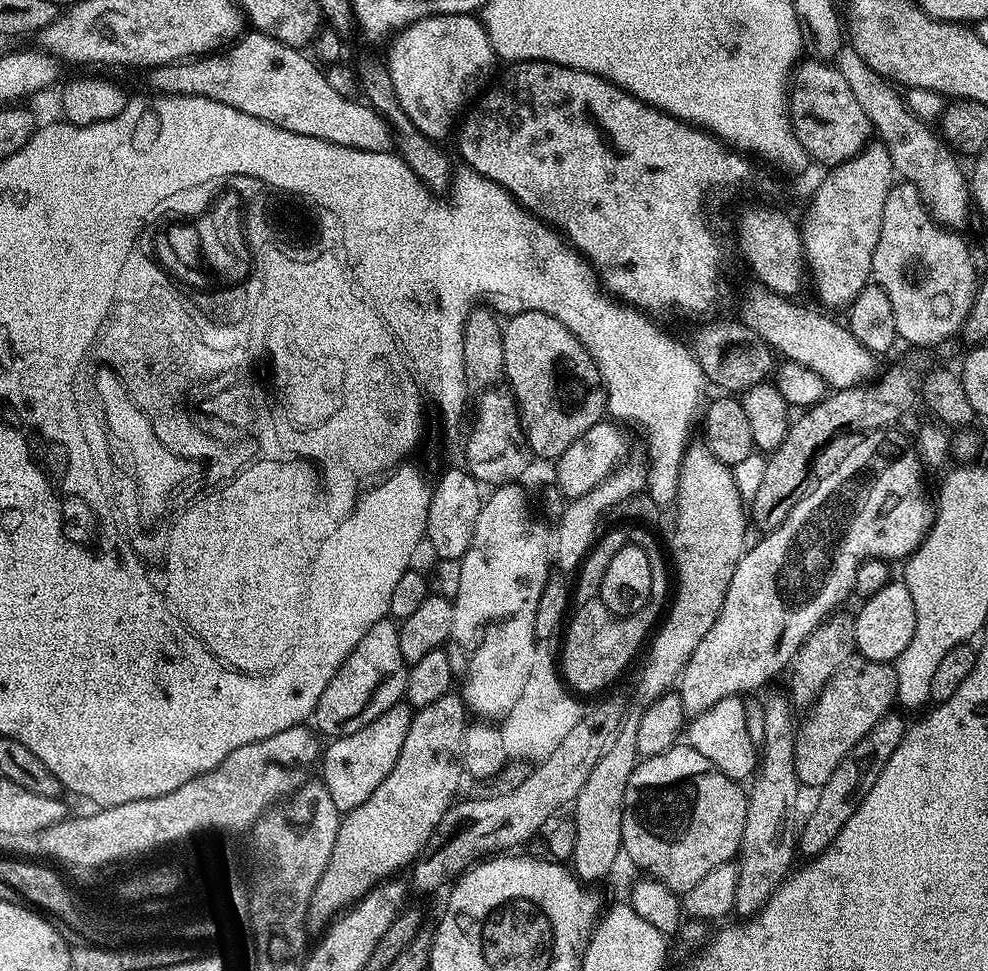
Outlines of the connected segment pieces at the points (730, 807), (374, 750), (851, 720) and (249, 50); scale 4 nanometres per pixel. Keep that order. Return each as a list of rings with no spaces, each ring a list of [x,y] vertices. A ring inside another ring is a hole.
[[[677,743],[675,748],[662,754],[645,756],[639,761],[626,782],[626,798],[622,810],[622,852],[629,856],[652,880],[662,883],[672,892],[683,894],[690,886],[702,882],[714,866],[737,859],[742,834],[746,826],[748,796],[737,781],[731,780],[722,770],[702,758],[698,750],[688,747],[687,743]]]
[[[401,702],[390,706],[386,714],[378,714],[370,726],[362,726],[362,730],[354,730],[354,734],[337,736],[332,744],[323,749],[324,764],[323,784],[328,788],[339,812],[346,813],[362,806],[378,786],[394,770],[394,762],[398,762],[398,753],[402,750],[402,742],[406,742],[406,733],[410,731],[410,722],[414,709],[411,704]]]
[[[853,658],[843,668],[839,668],[830,678],[830,682],[826,682],[820,697],[807,709],[808,717],[802,720],[796,733],[794,770],[798,774],[801,785],[805,789],[819,790],[830,778],[830,774],[834,774],[834,770],[838,770],[838,762],[842,762],[842,758],[846,758],[846,754],[850,754],[850,750],[854,750],[854,746],[858,746],[861,738],[883,716],[888,715],[897,700],[896,670],[891,663],[883,660]]]
[[[255,30],[241,35],[231,46],[217,51],[215,54],[193,58],[187,62],[166,64],[163,68],[151,73],[152,80],[159,91],[177,96],[205,96],[218,102],[226,102],[226,106],[234,106],[234,110],[242,110],[242,114],[250,114],[254,118],[262,118],[262,122],[270,122],[270,126],[278,126],[282,130],[290,130],[294,134],[306,134],[306,138],[322,138],[322,142],[337,144],[343,148],[357,148],[367,152],[392,152],[394,133],[387,120],[367,102],[359,104],[356,100],[347,100],[326,77],[322,68],[311,55],[298,48],[286,46],[280,40],[270,38]]]

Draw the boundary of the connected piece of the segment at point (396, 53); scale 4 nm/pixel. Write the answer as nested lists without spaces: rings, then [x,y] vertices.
[[[472,14],[423,16],[421,20],[415,20],[400,28],[391,40],[388,56],[386,54],[386,65],[402,110],[424,136],[437,142],[443,141],[443,136],[452,127],[452,131],[457,127],[462,113],[485,91],[486,85],[493,79],[492,67],[498,64],[498,57],[483,23]]]

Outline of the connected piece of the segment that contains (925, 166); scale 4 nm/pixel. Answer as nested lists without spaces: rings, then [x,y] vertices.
[[[852,47],[841,48],[835,56],[834,66],[842,78],[846,78],[858,106],[866,110],[866,118],[870,118],[879,143],[887,147],[899,179],[918,190],[920,203],[927,208],[936,223],[943,224],[949,230],[963,229],[963,224],[968,220],[968,206],[970,208],[968,176],[965,169],[964,172],[960,169],[961,161],[954,155],[953,149],[943,143],[933,129],[932,133],[927,128],[929,125],[908,108],[905,97],[896,93],[899,92],[897,85],[870,70]]]

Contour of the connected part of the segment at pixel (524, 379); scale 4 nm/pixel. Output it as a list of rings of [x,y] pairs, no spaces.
[[[518,312],[507,317],[502,331],[502,354],[504,355],[504,380],[509,384],[511,395],[516,398],[520,410],[520,424],[524,428],[524,440],[528,451],[540,460],[554,462],[573,442],[578,442],[590,426],[605,419],[608,398],[603,387],[592,388],[580,404],[564,409],[568,400],[564,397],[564,384],[572,384],[576,376],[564,372],[568,364],[589,363],[588,351],[580,339],[558,318],[541,312]]]

